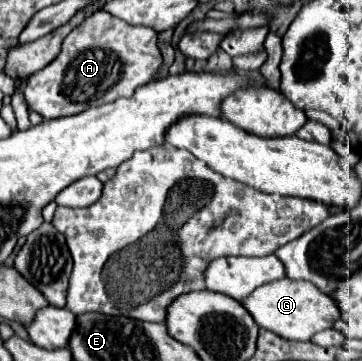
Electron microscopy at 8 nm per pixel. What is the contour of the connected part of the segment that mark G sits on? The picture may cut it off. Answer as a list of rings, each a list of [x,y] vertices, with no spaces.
[[[284,278],[280,282],[264,284],[264,288],[256,288],[256,292],[252,292],[252,296],[248,296],[242,304],[260,328],[266,328],[286,340],[312,340],[316,332],[332,328],[332,324],[340,318],[336,300],[318,290],[312,282],[304,280]]]

